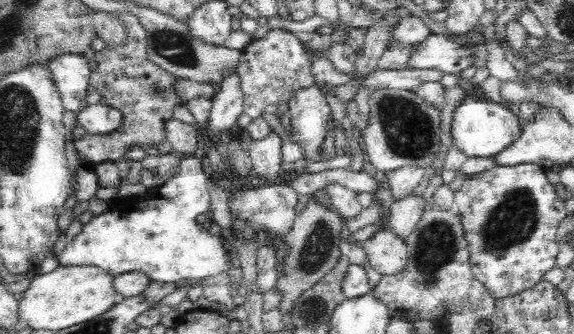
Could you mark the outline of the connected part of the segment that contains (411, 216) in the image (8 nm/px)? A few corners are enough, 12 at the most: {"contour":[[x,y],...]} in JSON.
{"contour":[[409,195],[394,201],[388,229],[406,239],[429,200]]}

